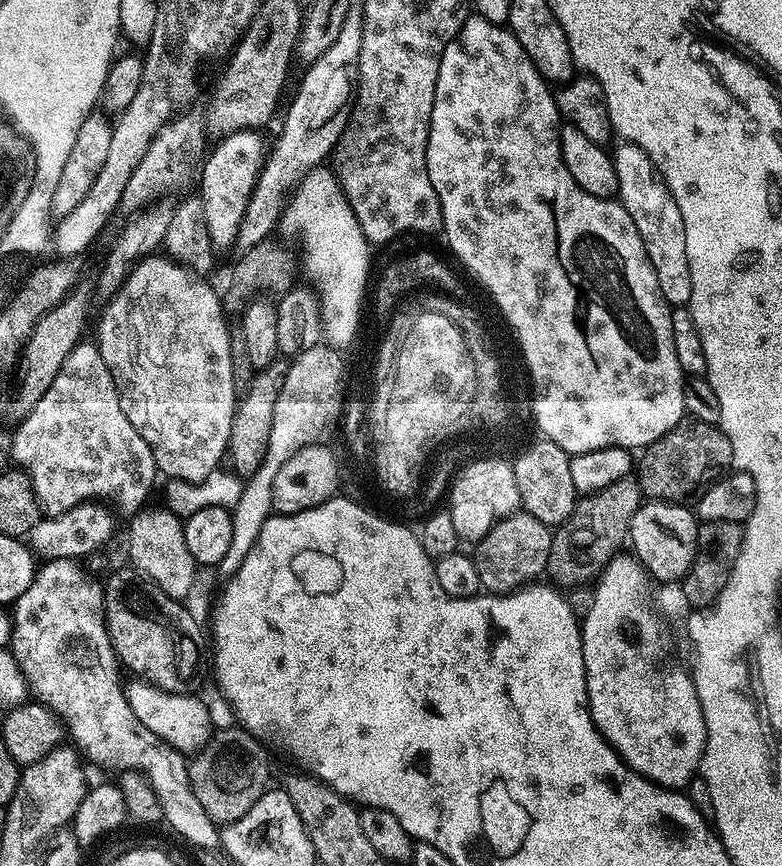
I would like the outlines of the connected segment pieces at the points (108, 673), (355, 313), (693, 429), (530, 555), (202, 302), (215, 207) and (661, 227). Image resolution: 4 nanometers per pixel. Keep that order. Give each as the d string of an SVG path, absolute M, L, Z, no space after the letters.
M49 560L41 563L28 589L11 605L10 651L24 676L29 693L60 719L67 735L68 732L72 735L71 743L85 757L88 755L94 763L104 768L116 768L117 773L140 772L161 803L163 823L168 823L182 839L189 840L193 849L221 847L221 829L212 821L212 816L202 810L202 802L198 802L192 792L192 781L188 777L189 761L185 753L150 734L150 730L146 730L146 726L134 718L134 710L130 710L125 681L120 681L122 665L112 649L112 640L104 621L104 589L101 581L96 581L80 564L83 563L76 560Z
M317 166L300 177L290 199L283 205L278 228L288 236L296 236L300 243L298 260L319 301L323 339L331 347L344 350L360 328L360 307L364 304L364 287L368 284L370 245L340 188L337 173L331 167Z
M685 418L639 453L640 491L648 500L687 505L700 497L711 484L729 475L732 467L730 438L726 438L724 431L715 424Z
M523 510L499 520L474 548L481 589L488 594L507 596L539 581L548 567L552 534L553 529L549 525L538 522L538 518Z
M153 254L141 260L136 269L128 275L128 281L107 303L105 308L108 309L100 318L100 340L98 339L100 353L114 378L114 386L118 390L118 398L122 402L122 414L126 414L126 418L130 418L130 426L134 426L134 430L138 430L138 434L142 434L146 446L150 446L150 450L154 454L157 473L164 475L165 472L165 477L173 480L185 480L190 484L203 483L210 473L221 467L220 459L223 461L228 451L230 426L238 403L230 364L230 324L226 322L228 320L221 297L218 292L216 296L215 290L207 284L208 282L207 279L189 272L186 268L181 268L179 264L160 254Z
M248 129L223 137L203 161L198 181L198 199L203 204L206 230L209 231L215 251L230 250L236 243L241 220L245 216L246 206L266 156L266 144L264 148L260 135L259 131Z
M627 142L617 143L615 148L612 161L618 174L618 199L626 214L630 214L634 226L638 226L638 234L642 234L646 254L654 266L654 274L658 274L662 298L666 298L669 306L687 306L692 287L690 261L686 258L686 226L682 226L682 210L678 210L678 202L670 194L660 173L644 151Z

